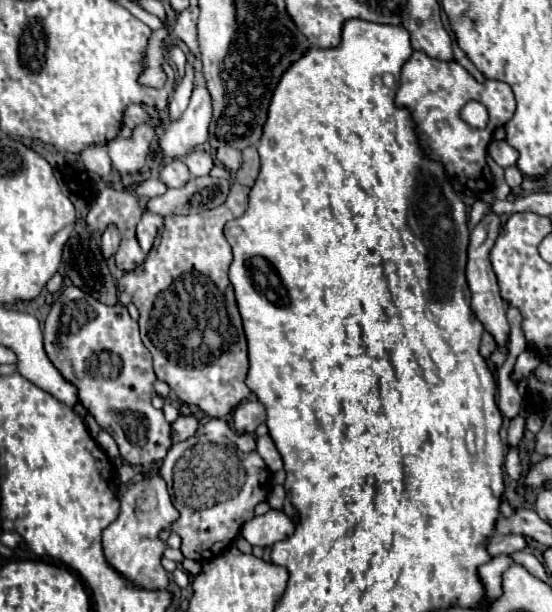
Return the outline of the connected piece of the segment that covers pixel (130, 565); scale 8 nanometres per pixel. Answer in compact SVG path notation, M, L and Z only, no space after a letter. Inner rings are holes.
M158 474L128 486L120 498L118 518L108 528L102 530L102 550L106 562L136 588L166 590L170 578L160 564L164 544L160 544L158 532L162 528L168 528L176 520L176 516L178 512L172 506L166 484L164 480L160 480Z

